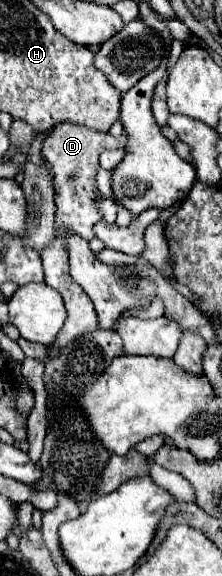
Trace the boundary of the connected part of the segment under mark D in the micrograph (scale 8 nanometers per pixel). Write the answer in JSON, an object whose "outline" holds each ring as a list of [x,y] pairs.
{"outline":[[[61,122],[47,134],[47,140],[43,142],[43,148],[41,148],[41,156],[53,176],[57,228],[71,228],[85,240],[91,240],[95,236],[91,228],[95,222],[101,220],[101,212],[93,206],[93,196],[97,192],[97,184],[95,184],[95,172],[99,166],[97,156],[105,148],[123,148],[123,146],[125,146],[125,136],[113,138],[109,134],[89,130],[73,122]]]}

